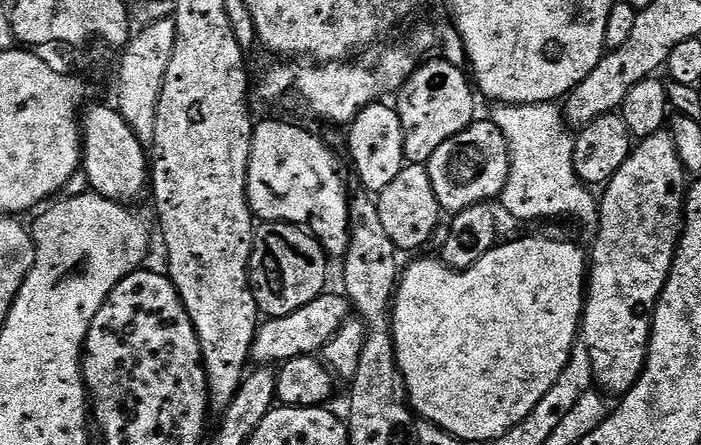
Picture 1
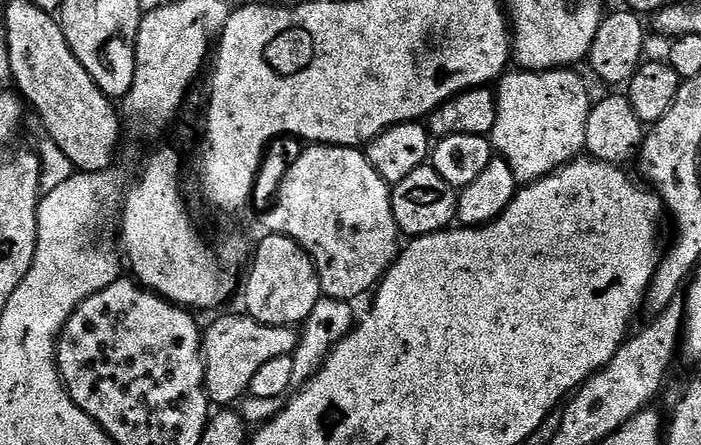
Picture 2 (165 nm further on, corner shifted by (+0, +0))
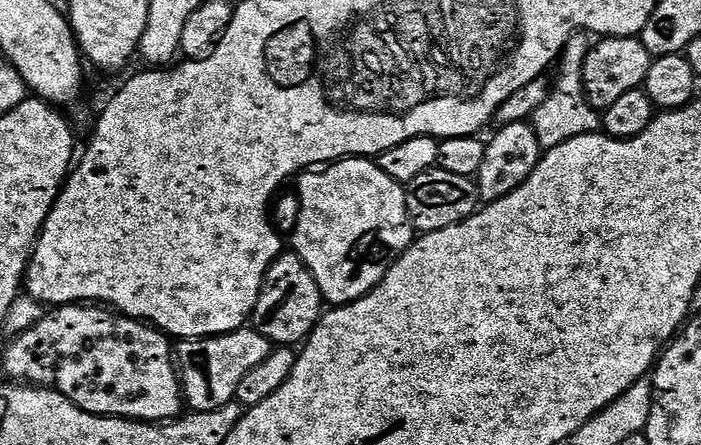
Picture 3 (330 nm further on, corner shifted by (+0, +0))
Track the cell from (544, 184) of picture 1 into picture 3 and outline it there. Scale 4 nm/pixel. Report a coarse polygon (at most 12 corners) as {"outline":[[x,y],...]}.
{"outline":[[591,37],[564,44],[532,125],[543,149],[597,131],[584,90]]}

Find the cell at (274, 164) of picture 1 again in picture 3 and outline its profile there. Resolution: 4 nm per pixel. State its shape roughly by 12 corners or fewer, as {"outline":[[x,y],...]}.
{"outline":[[368,158],[305,170],[291,251],[329,305],[413,242],[405,185]]}

